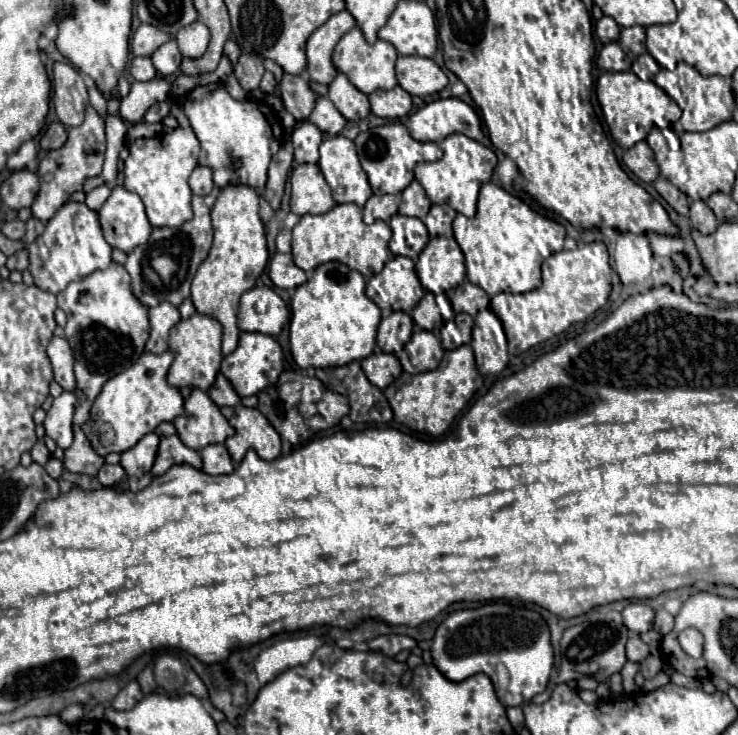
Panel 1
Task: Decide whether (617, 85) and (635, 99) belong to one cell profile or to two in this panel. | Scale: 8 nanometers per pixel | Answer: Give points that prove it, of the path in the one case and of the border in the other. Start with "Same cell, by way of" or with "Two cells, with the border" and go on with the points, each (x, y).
Same cell, by way of (625, 95)

